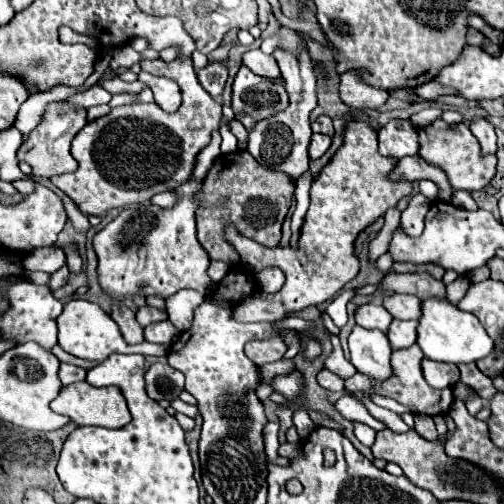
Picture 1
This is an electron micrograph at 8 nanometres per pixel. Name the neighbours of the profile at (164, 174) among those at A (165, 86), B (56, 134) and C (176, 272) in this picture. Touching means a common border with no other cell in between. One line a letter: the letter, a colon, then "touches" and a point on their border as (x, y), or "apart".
A: touches (179, 90)
B: touches (72, 154)
C: touches (135, 204)

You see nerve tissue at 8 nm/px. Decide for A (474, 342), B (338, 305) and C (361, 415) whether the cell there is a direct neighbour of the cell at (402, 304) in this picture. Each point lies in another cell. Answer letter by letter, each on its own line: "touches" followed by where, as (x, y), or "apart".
A: touches (421, 310)
B: apart
C: apart

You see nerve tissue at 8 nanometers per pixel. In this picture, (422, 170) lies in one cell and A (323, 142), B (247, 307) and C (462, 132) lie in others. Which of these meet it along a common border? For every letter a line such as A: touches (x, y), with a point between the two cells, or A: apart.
A: apart
B: touches (394, 180)
C: touches (440, 169)

